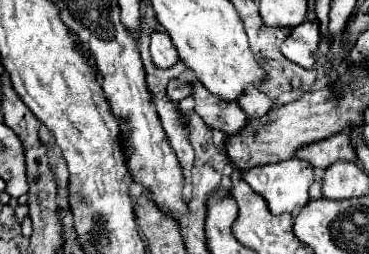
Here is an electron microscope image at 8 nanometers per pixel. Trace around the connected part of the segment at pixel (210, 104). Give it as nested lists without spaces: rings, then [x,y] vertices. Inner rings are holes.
[[[192,81],[192,97],[196,101],[196,113],[204,119],[206,125],[212,129],[220,129],[226,135],[232,135],[234,131],[242,129],[246,125],[246,113],[236,103],[226,103],[218,97],[214,97],[200,81]]]

